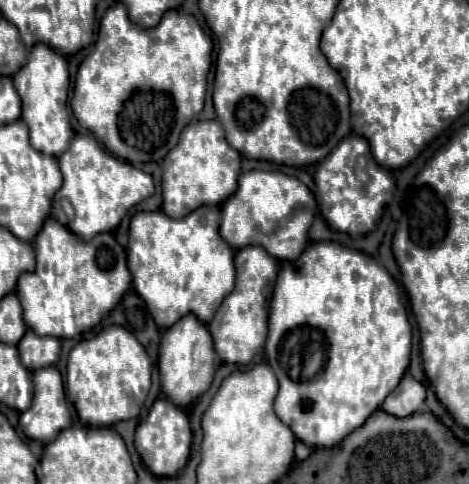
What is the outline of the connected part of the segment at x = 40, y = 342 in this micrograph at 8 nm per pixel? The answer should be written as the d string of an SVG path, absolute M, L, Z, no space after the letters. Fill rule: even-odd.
M29 329L23 335L23 341L19 341L17 349L19 349L23 365L27 365L29 371L35 371L41 367L55 365L55 361L59 359L61 343L55 337L39 337L39 335L31 333L31 329Z

